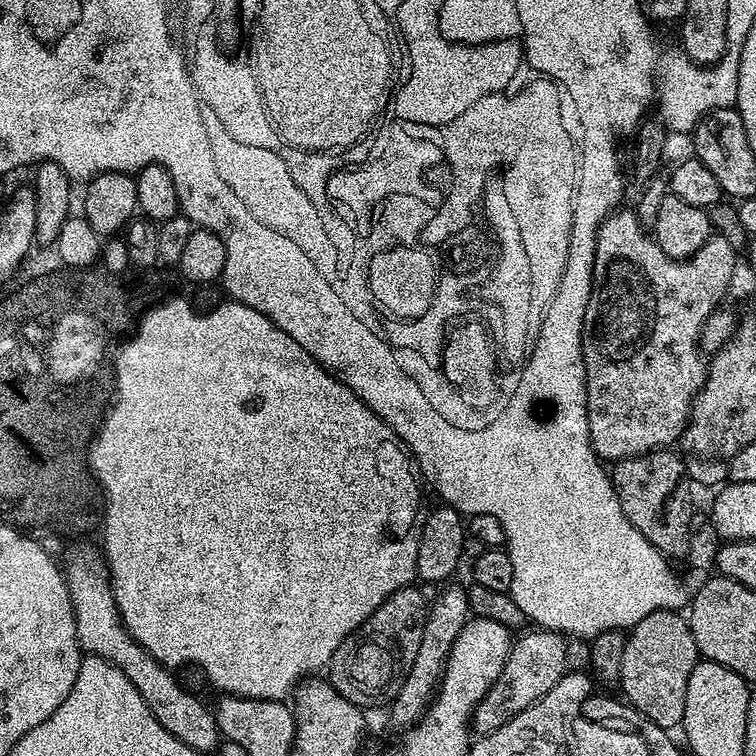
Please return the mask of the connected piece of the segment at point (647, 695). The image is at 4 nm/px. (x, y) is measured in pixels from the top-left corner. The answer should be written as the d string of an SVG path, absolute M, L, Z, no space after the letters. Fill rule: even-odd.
M663 608L654 614L646 614L646 618L642 618L642 622L638 622L627 633L628 641L626 642L626 651L623 652L622 658L620 659L620 678L618 684L619 687L624 687L624 692L622 691L623 699L627 700L637 712L642 713L646 718L650 718L650 722L654 722L658 726L662 726L669 730L679 729L681 725L683 725L684 715L686 714L686 682L690 682L690 674L694 670L696 663L701 659L698 646L694 642L692 627L688 625L687 619L685 619L683 615L680 615L681 613L679 611L671 608Z

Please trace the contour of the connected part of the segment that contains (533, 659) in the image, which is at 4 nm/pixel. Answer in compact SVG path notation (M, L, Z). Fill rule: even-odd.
M525 631L525 636L513 643L502 674L498 674L482 702L478 702L476 713L472 716L472 724L475 731L477 728L477 733L487 734L506 726L506 722L510 722L515 716L522 714L522 710L536 704L547 692L554 690L555 684L566 673L569 641L558 632L531 631Z

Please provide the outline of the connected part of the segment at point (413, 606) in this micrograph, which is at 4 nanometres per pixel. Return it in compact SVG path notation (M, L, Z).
M409 586L390 594L390 598L386 598L386 602L382 602L382 606L378 606L378 610L374 610L374 614L370 614L370 618L366 618L366 622L358 626L358 630L350 633L342 642L342 646L338 646L338 650L334 650L332 660L326 669L326 676L336 687L338 694L342 694L342 698L346 698L352 704L360 705L364 710L369 710L368 708L374 707L375 704L391 705L392 699L406 682L406 674L410 674L410 666L414 666L418 645L422 643L422 630L428 621L429 607L429 597L424 597L416 586Z

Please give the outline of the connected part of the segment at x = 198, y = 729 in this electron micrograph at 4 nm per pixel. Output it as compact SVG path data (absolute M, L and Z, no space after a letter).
M96 554L89 555L87 559L77 558L70 566L70 576L66 581L68 584L68 593L72 599L72 609L76 615L76 632L80 636L81 649L83 649L85 653L93 656L101 656L109 660L110 663L116 664L118 670L122 670L126 674L126 678L130 678L130 682L134 682L134 686L138 686L138 694L142 694L142 698L150 706L150 714L154 714L154 718L158 718L158 722L162 722L162 726L166 726L166 730L170 730L170 734L174 734L174 738L186 742L186 746L198 750L201 754L215 753L218 745L221 743L222 737L219 728L216 726L216 718L213 709L209 707L209 705L207 708L194 693L187 692L187 690L172 677L175 675L173 675L169 669L165 668L164 665L159 664L159 662L157 662L149 652L145 651L144 647L128 633L120 617L116 599L112 593L112 582L108 579L108 570L105 561Z

